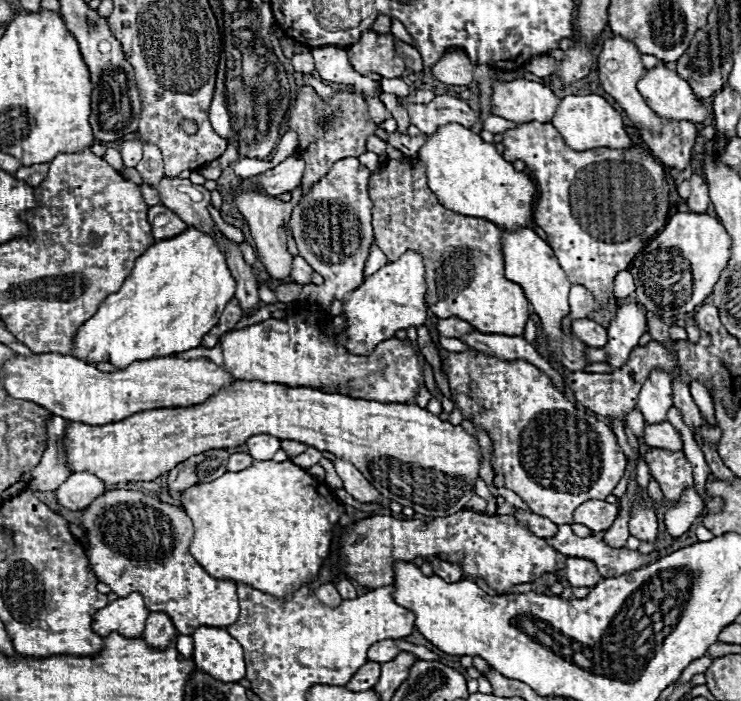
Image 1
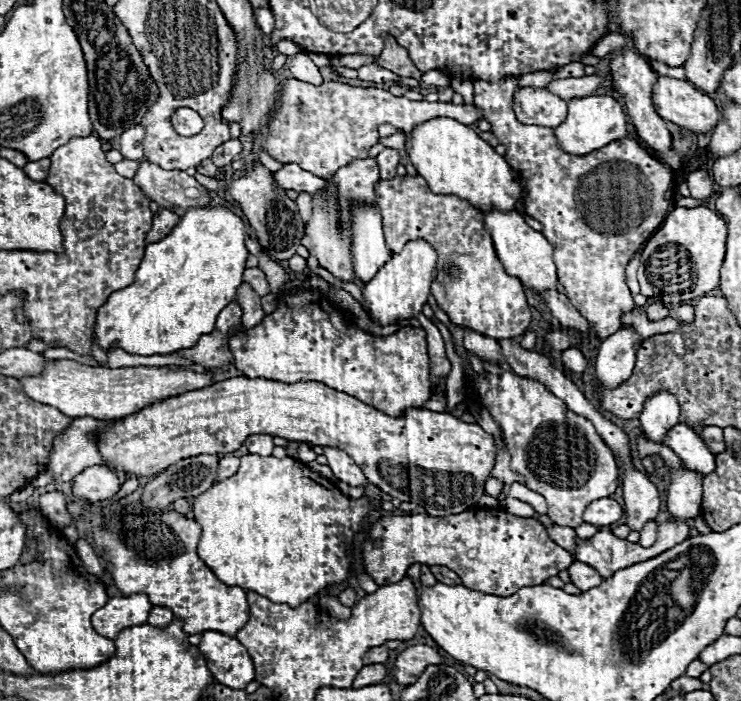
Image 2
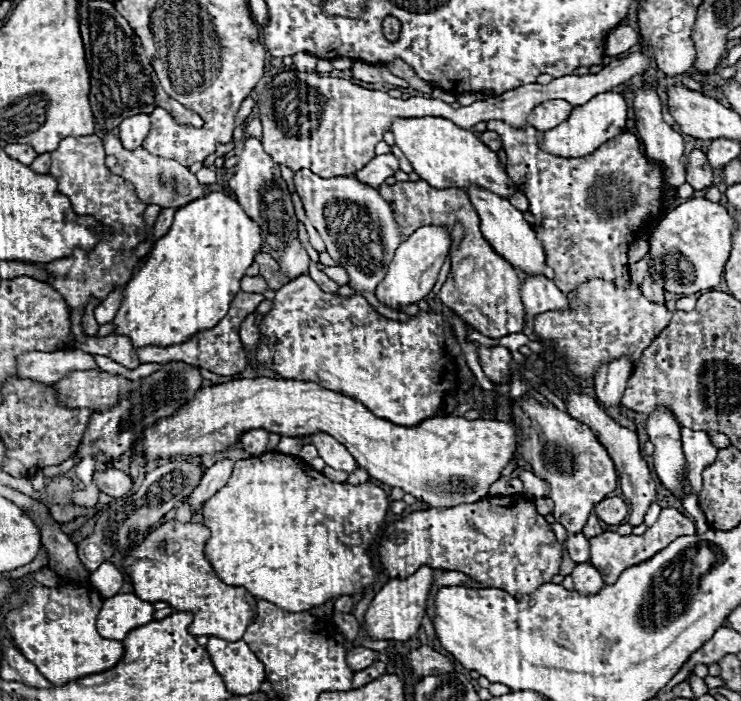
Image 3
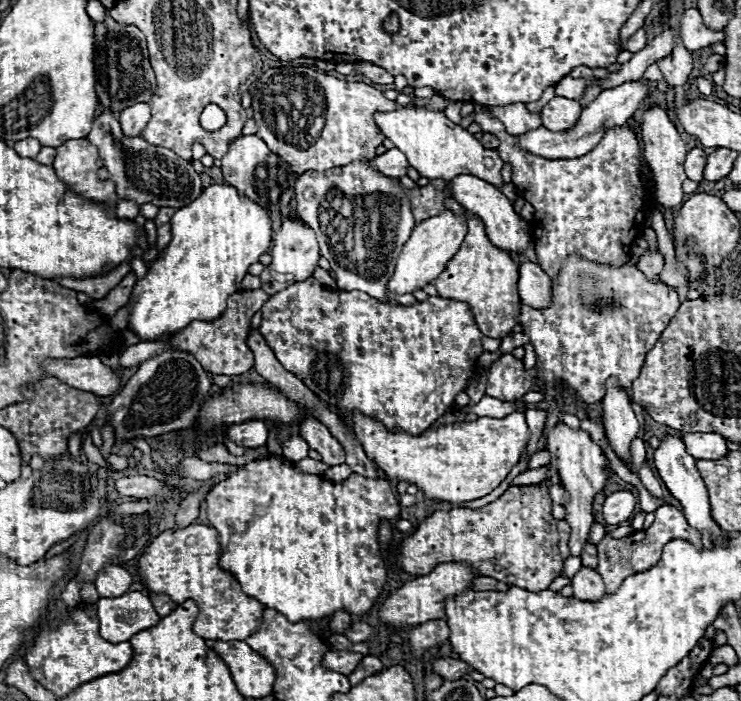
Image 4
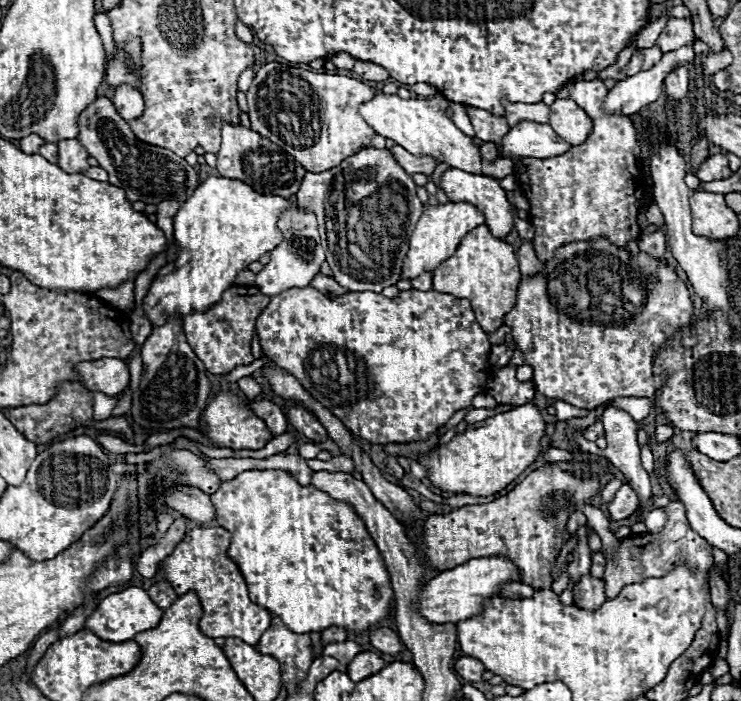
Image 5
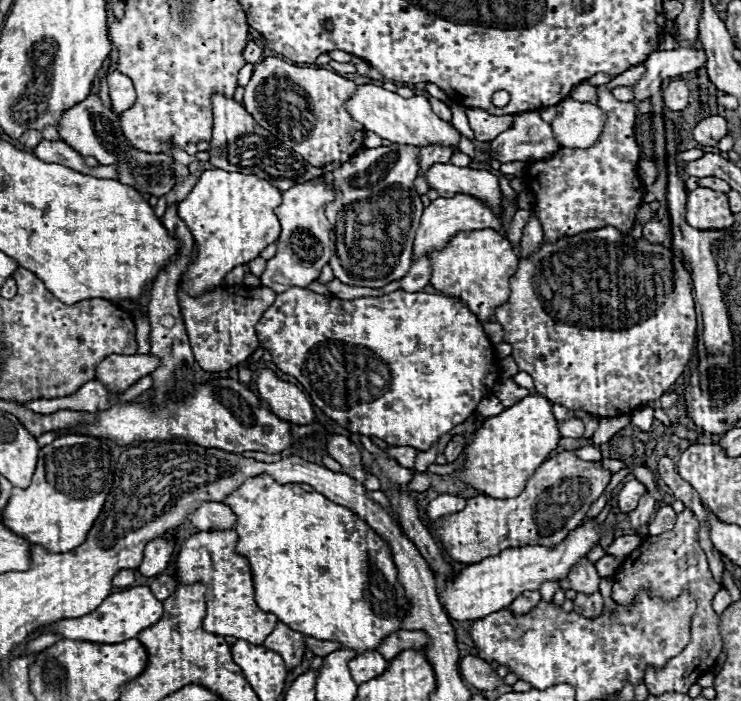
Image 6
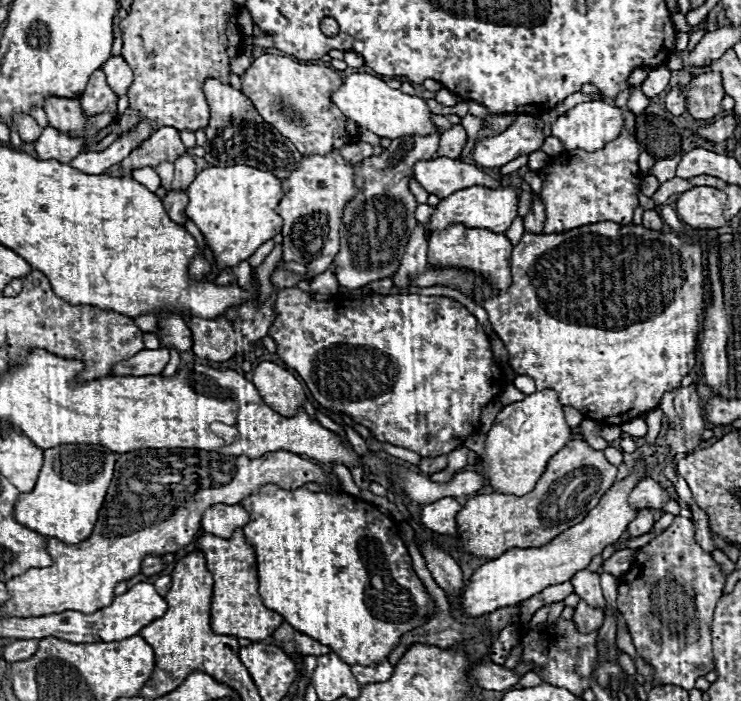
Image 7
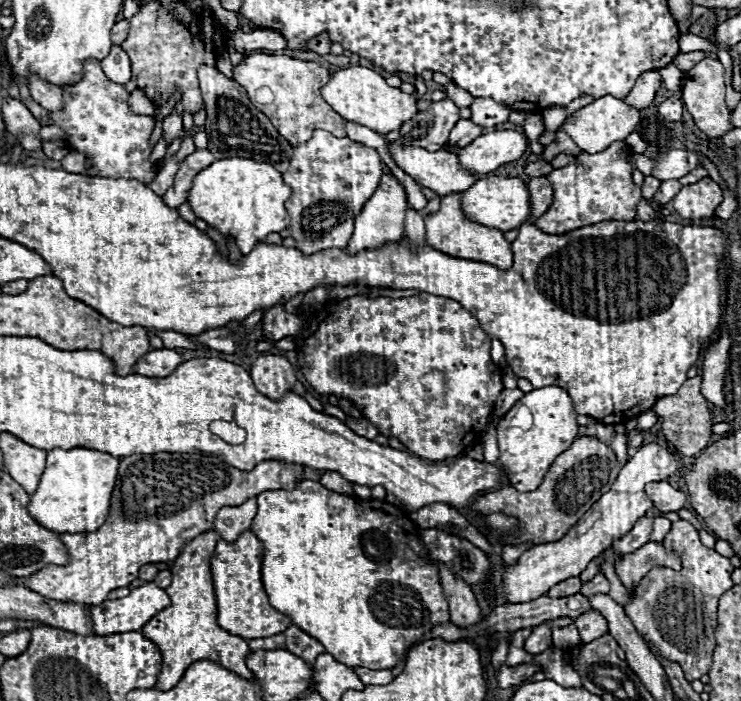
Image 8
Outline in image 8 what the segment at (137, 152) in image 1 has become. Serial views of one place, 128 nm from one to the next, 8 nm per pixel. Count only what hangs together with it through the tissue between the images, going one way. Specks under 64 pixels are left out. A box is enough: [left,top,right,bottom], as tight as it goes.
[100,46,130,84]

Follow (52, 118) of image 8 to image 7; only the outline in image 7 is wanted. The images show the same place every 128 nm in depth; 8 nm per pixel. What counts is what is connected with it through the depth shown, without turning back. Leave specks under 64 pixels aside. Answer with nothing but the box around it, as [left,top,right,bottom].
[78,70,118,114]

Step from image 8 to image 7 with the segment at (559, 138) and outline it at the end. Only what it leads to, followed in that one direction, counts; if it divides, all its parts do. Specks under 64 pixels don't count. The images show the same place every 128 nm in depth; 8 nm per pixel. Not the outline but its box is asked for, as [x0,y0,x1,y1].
[528,150,550,170]

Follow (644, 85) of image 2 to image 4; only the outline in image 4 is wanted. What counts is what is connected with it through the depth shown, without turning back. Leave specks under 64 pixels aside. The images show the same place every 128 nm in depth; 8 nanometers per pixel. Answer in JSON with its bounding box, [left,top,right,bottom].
[642,106,688,210]

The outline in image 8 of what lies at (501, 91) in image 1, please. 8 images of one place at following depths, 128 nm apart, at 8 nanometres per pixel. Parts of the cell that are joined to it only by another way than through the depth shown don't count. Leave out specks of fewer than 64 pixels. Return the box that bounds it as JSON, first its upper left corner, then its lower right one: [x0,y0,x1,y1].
[560,96,640,154]

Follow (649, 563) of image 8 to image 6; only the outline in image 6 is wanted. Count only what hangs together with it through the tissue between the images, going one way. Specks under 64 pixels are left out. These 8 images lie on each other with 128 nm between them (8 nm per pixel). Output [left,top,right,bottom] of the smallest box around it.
[596,556,618,578]

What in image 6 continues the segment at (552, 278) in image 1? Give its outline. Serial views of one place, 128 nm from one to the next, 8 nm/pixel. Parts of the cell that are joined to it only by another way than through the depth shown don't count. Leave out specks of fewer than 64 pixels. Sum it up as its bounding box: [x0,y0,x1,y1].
[424,164,502,214]

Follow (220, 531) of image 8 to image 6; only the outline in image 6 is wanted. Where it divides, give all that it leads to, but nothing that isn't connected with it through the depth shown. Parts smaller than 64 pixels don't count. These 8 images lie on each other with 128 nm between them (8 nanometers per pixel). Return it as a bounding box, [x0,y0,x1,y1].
[188,502,234,532]

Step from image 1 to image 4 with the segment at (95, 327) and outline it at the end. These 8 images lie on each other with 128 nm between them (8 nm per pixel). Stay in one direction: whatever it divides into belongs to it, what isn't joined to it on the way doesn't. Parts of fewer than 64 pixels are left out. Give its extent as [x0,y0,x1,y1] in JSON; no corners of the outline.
[128,186,270,340]

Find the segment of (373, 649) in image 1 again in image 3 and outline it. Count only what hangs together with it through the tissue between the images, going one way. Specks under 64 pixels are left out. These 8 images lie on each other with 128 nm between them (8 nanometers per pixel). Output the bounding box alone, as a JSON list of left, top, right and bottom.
[348,646,378,670]

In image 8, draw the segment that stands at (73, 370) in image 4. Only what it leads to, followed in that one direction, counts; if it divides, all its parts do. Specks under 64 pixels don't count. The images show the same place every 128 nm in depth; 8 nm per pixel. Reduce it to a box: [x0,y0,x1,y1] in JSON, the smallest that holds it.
[132,348,182,376]

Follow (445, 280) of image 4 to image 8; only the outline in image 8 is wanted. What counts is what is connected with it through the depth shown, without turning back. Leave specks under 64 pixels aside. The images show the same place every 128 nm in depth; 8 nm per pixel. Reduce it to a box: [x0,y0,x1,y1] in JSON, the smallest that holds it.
[426,192,512,270]

